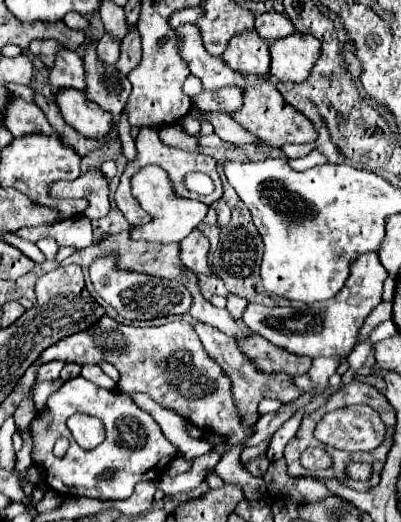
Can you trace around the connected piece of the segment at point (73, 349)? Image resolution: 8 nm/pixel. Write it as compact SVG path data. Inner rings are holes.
M105 315L97 325L89 327L87 331L65 337L57 345L45 349L35 363L43 365L49 361L63 361L77 365L107 361L119 371L121 391L145 393L161 407L175 411L177 415L187 419L191 425L197 425L199 429L231 431L225 443L227 451L221 455L219 463L215 465L217 475L221 475L223 481L237 481L237 485L243 487L243 493L249 501L255 501L267 493L265 481L245 471L239 461L239 455L245 449L245 441L253 435L255 429L243 425L237 407L233 403L231 379L205 353L191 323L173 321L159 327L129 327Z

